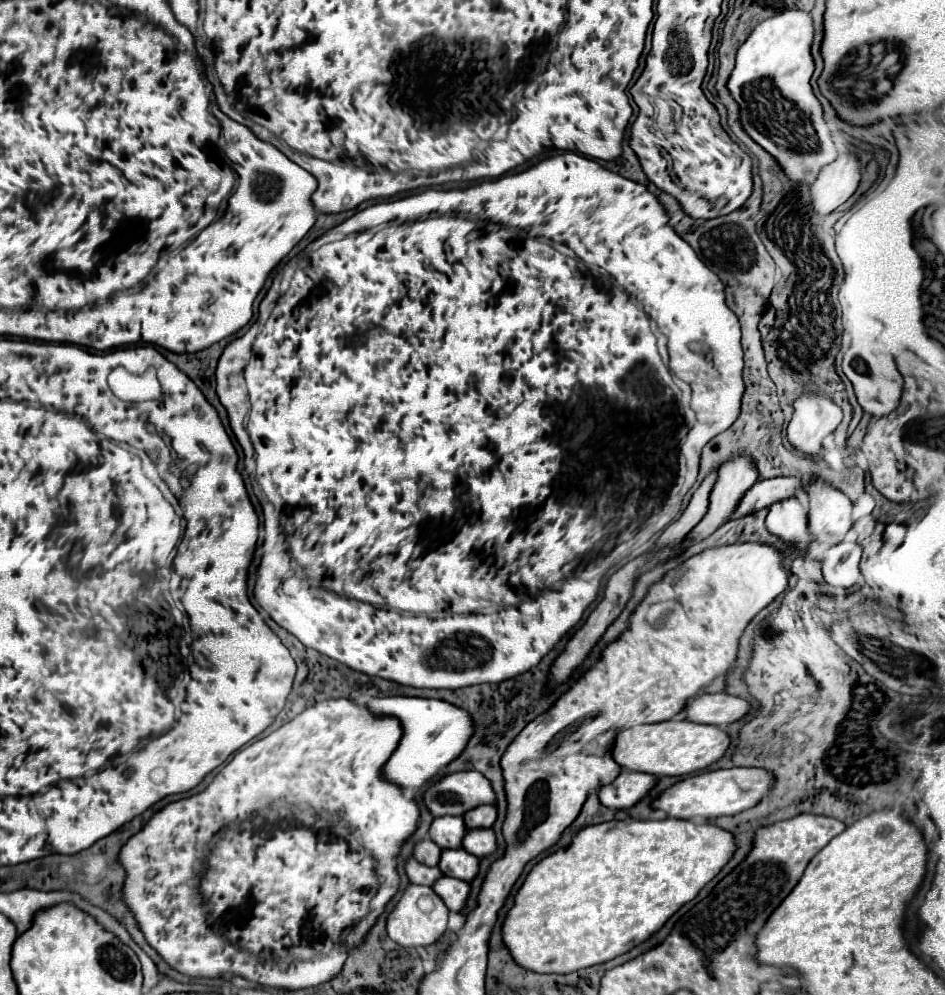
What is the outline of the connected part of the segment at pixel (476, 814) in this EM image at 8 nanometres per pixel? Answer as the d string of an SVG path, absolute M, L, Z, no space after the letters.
M479 805L471 811L467 811L463 815L463 821L465 821L465 827L491 827L495 823L495 817L497 817L497 811L493 805Z

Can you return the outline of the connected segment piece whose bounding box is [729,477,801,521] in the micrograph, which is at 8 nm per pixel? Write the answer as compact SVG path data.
M775 477L775 479L759 479L743 497L741 501L737 503L733 515L729 517L731 519L739 519L743 515L749 515L749 513L755 513L763 507L771 507L775 501L781 501L781 499L787 499L787 497L793 497L797 495L801 487L801 481L795 479L795 477Z

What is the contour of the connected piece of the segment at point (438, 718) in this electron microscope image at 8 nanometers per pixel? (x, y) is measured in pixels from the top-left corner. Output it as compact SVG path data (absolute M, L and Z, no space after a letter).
M381 697L371 699L365 707L377 717L397 717L403 729L401 741L389 761L383 765L381 775L385 781L405 789L405 787L423 787L429 783L439 771L447 767L449 761L461 755L469 741L469 733L473 733L473 723L469 721L469 713L457 709L439 699L419 699L419 697Z

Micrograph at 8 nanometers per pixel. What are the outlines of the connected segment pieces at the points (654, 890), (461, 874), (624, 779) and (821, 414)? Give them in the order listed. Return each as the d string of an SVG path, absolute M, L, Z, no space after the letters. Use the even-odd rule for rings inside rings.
M661 819L661 821L607 821L601 825L591 825L579 831L571 845L567 849L559 849L547 857L543 857L525 877L523 885L519 887L513 907L507 911L503 925L501 925L501 939L511 953L513 961L519 967L525 967L527 971L535 973L573 973L585 967L593 967L599 963L605 963L631 947L643 943L649 935L653 935L657 929L663 927L663 923L685 903L697 897L697 893L725 867L725 861L729 861L729 853L733 853L733 835L725 833L725 829L717 829L715 825L709 823L693 823L693 821L683 821L683 819Z
M461 847L443 849L437 867L441 869L443 875L457 877L457 879L463 879L463 881L471 881L479 871L479 859L473 857L471 853L467 853L465 849L461 849Z
M621 771L613 783L599 787L599 803L609 809L627 809L643 799L655 785L657 777L633 771Z
M803 393L795 399L793 409L787 425L791 445L807 455L817 455L825 435L841 423L841 407L825 393Z

